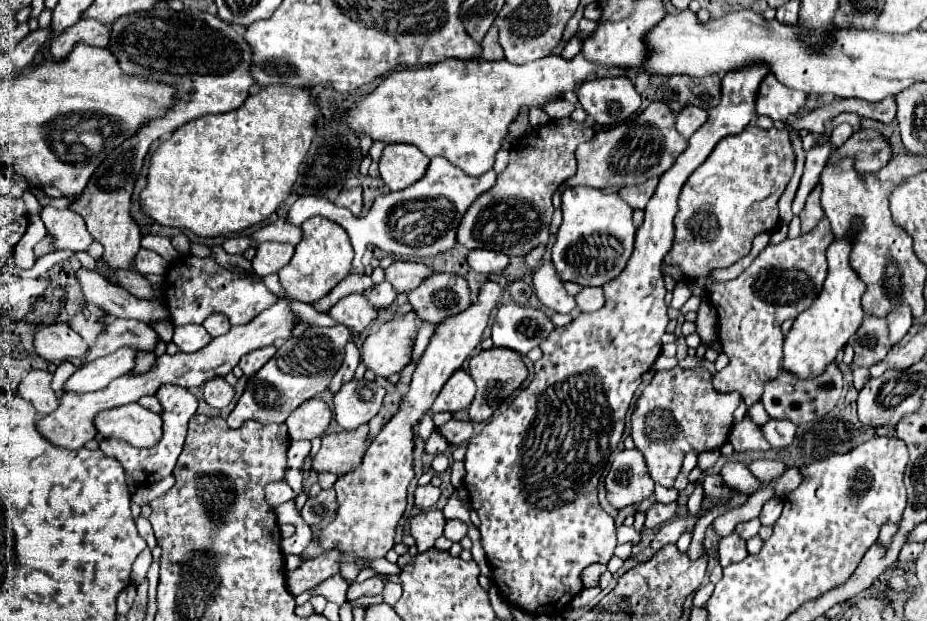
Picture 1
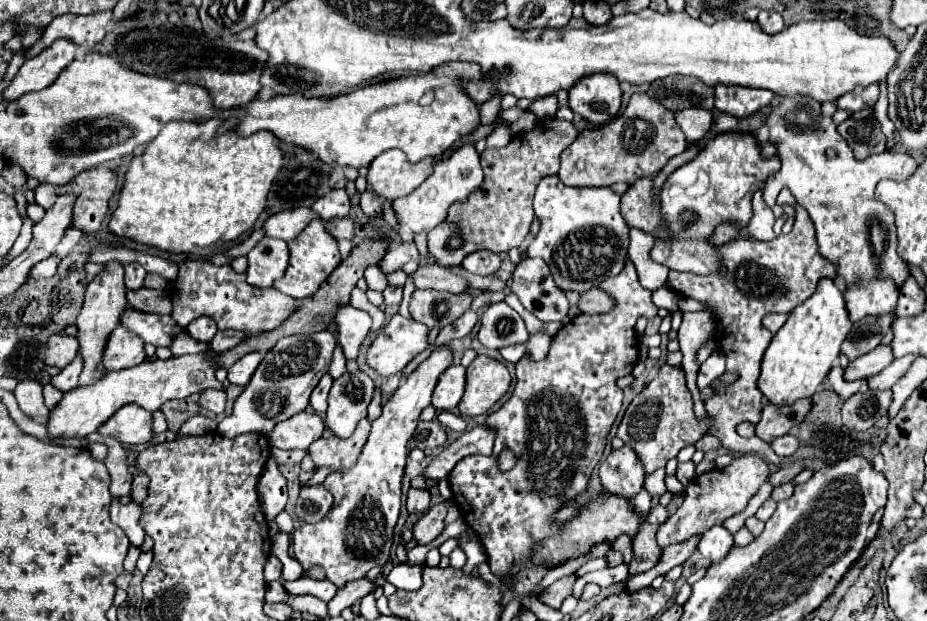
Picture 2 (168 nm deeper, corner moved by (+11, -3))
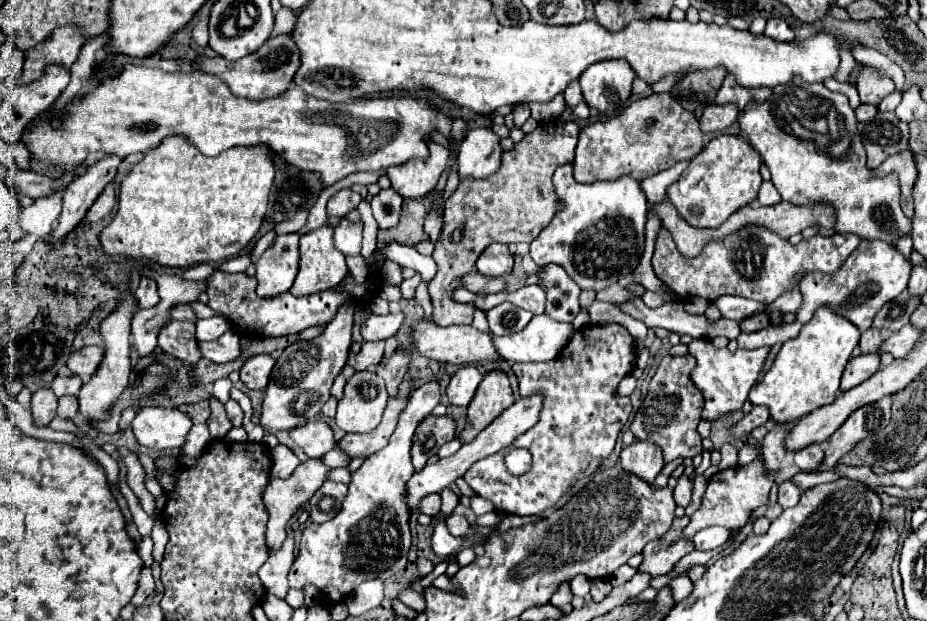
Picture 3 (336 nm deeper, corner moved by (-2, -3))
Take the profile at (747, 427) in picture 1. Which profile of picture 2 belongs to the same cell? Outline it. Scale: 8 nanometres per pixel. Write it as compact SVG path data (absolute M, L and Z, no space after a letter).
M783 189L777 198L777 204L782 206L787 203L797 211L797 219L793 231L789 235L779 235L771 241L757 241L753 237L739 237L725 245L719 245L719 257L723 267L727 269L725 275L711 273L711 275L693 275L693 273L679 273L669 271L667 285L689 299L703 301L711 307L711 313L717 323L717 343L727 357L727 369L737 371L739 379L729 387L719 387L711 399L705 401L705 409L711 417L709 435L717 437L721 445L735 453L759 453L775 467L781 467L781 459L773 453L769 445L765 445L757 437L739 437L735 427L741 421L759 423L761 409L763 409L763 395L757 389L757 377L761 371L763 353L771 341L771 331L763 327L763 317L767 313L789 313L799 303L809 299L815 289L817 281L827 277L835 279L837 267L829 263L819 251L815 241L815 229L807 215L807 211L797 203L791 191Z

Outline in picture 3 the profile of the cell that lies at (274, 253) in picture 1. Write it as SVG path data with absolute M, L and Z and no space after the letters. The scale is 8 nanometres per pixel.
M298 233L278 235L256 263L256 293L260 297L276 297L280 293L286 293L296 279L298 261Z

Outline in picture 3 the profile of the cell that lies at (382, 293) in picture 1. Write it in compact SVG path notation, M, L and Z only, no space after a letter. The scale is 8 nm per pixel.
M416 275L416 277L412 277L412 279L402 281L402 285L400 285L402 299L412 299L412 297L414 297L414 291L416 291L416 287L418 287L418 283L420 283L420 281L422 281L422 279L420 279L420 275Z

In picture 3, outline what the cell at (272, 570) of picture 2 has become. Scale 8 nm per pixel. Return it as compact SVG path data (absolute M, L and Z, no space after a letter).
M438 379L414 389L398 417L398 425L390 437L390 443L378 453L370 455L362 467L352 473L342 511L322 525L310 523L304 529L300 553L288 573L290 587L302 589L304 585L312 583L324 597L338 603L346 599L360 583L368 579L384 581L406 567L410 549L410 507L406 503L406 483L414 475L410 447L416 427L440 403L440 395Z

